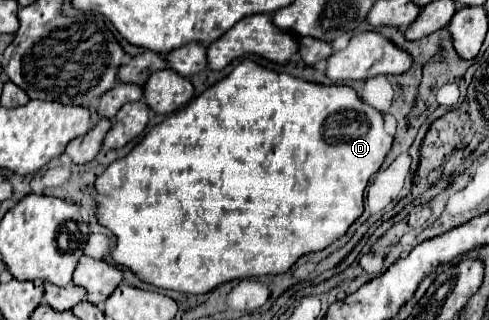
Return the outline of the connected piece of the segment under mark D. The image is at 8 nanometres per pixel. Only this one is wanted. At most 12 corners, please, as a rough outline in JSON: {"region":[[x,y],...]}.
{"region":[[251,59],[95,181],[187,295],[345,235],[393,137]]}

